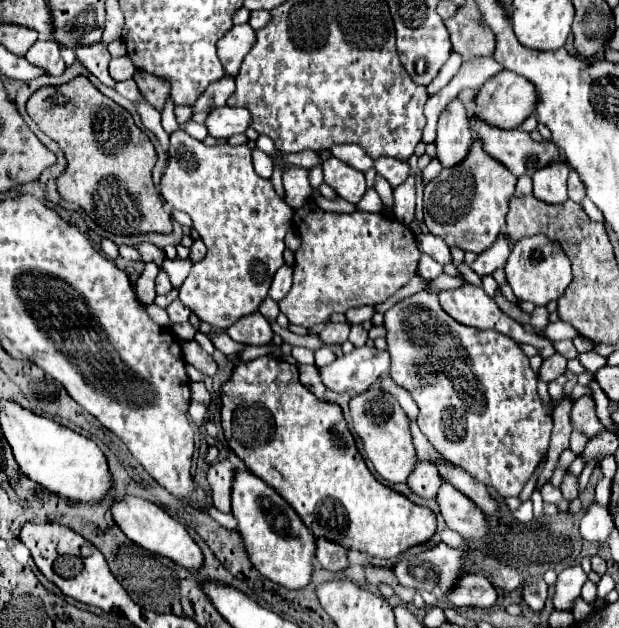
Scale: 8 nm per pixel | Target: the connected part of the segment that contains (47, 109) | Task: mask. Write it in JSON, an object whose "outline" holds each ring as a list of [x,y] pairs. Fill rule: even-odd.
{"outline":[[[78,76],[62,86],[44,86],[36,90],[26,104],[26,110],[30,118],[38,124],[38,128],[60,146],[60,150],[68,160],[66,172],[58,178],[58,192],[66,202],[76,202],[102,230],[112,234],[132,236],[132,234],[150,234],[150,232],[158,232],[158,234],[172,232],[172,218],[164,210],[162,198],[152,182],[152,168],[158,156],[150,138],[134,124],[132,116],[126,112],[124,116],[128,118],[122,118],[124,122],[122,124],[118,122],[120,130],[116,130],[114,112],[122,112],[122,110],[110,110],[108,98],[100,94],[92,86],[92,82],[86,80],[86,76]],[[104,118],[112,118],[110,120],[112,124],[108,128],[104,126]]]}

